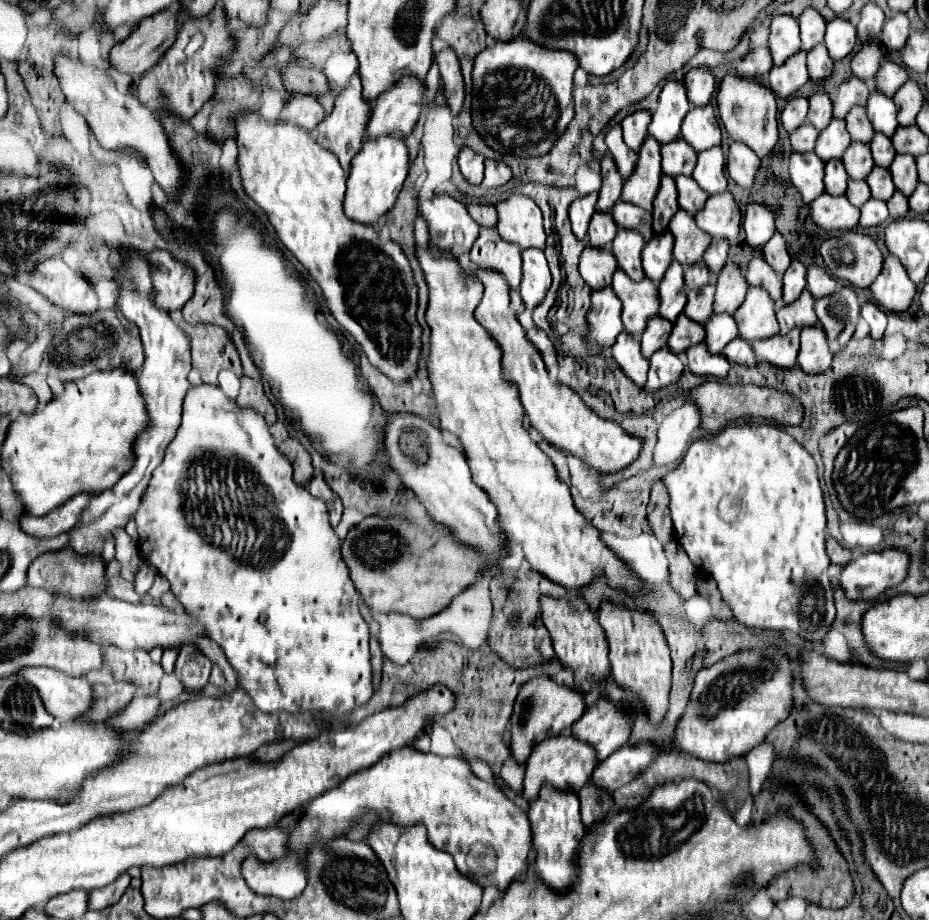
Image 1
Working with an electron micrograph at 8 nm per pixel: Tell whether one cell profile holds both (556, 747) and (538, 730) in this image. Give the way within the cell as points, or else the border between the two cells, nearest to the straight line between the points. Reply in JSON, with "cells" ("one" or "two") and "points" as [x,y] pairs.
{"cells":"two","points":[[524,764],[529,759],[532,749],[537,744],[543,743],[543,740],[551,739],[555,736],[560,736],[562,733],[569,733]]}

